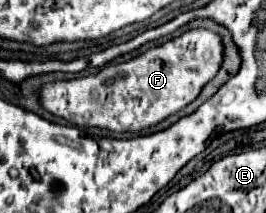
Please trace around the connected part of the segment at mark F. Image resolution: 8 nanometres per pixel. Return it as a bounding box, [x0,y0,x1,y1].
[39,29,223,133]

